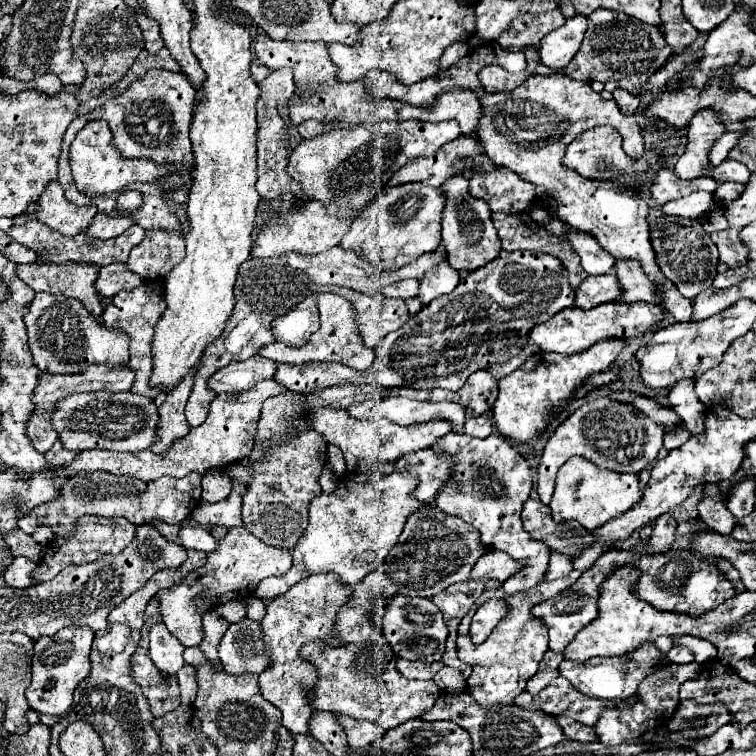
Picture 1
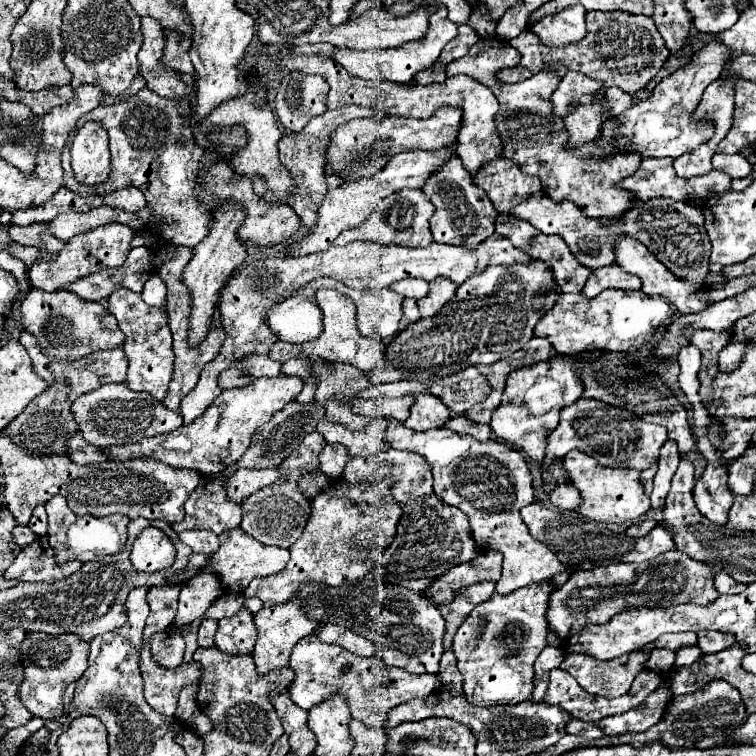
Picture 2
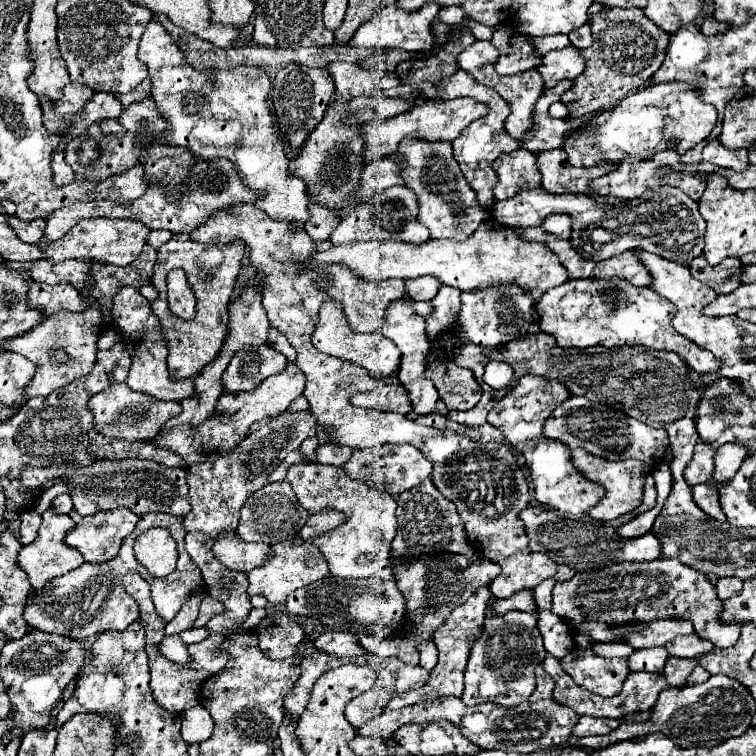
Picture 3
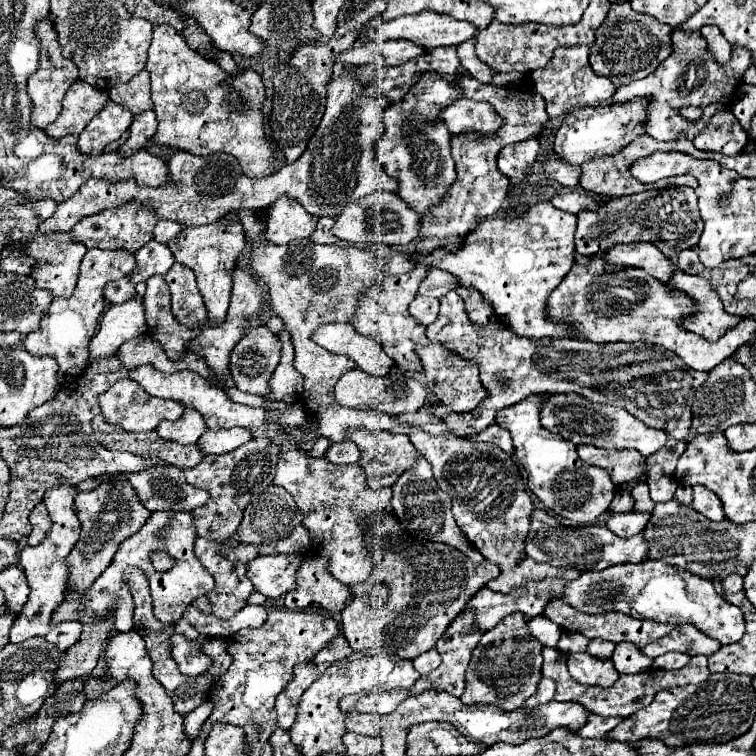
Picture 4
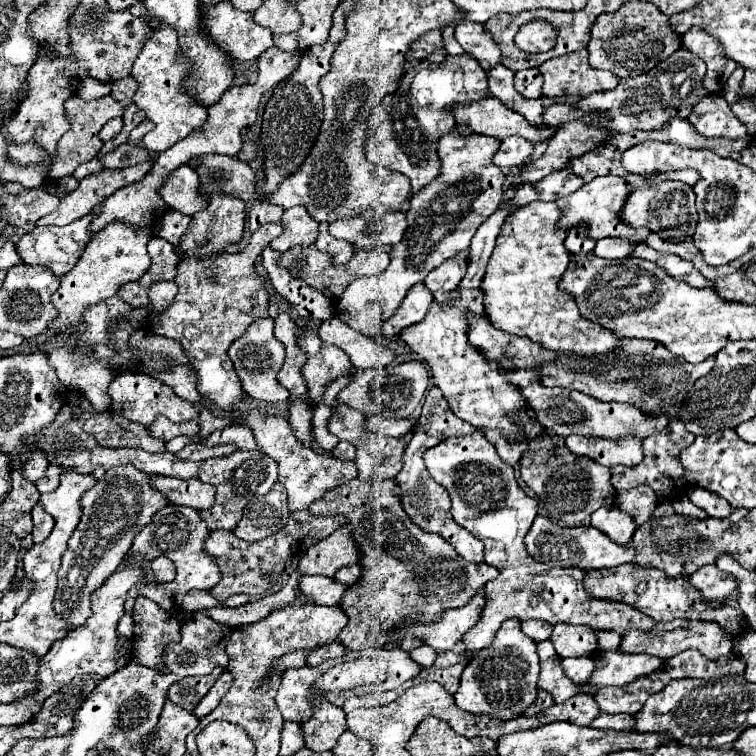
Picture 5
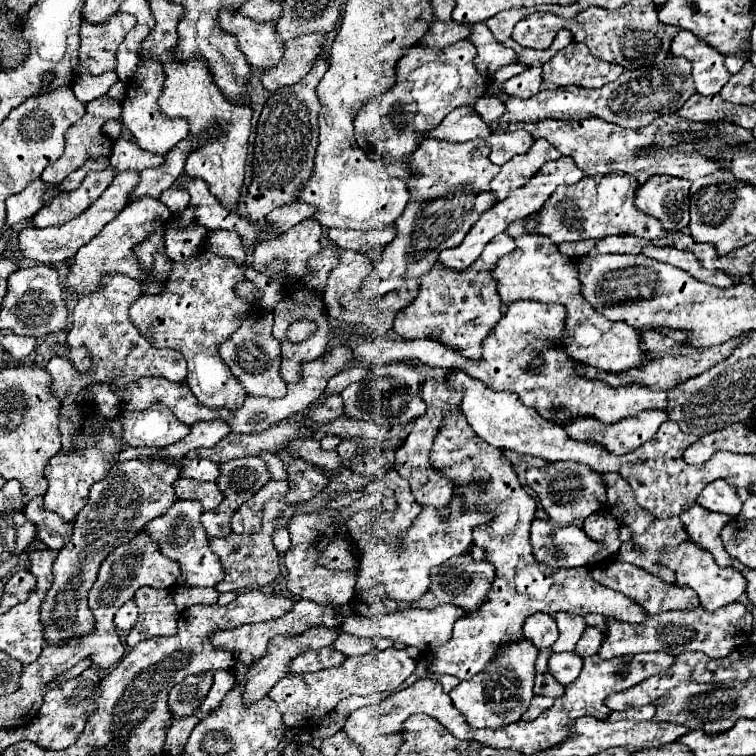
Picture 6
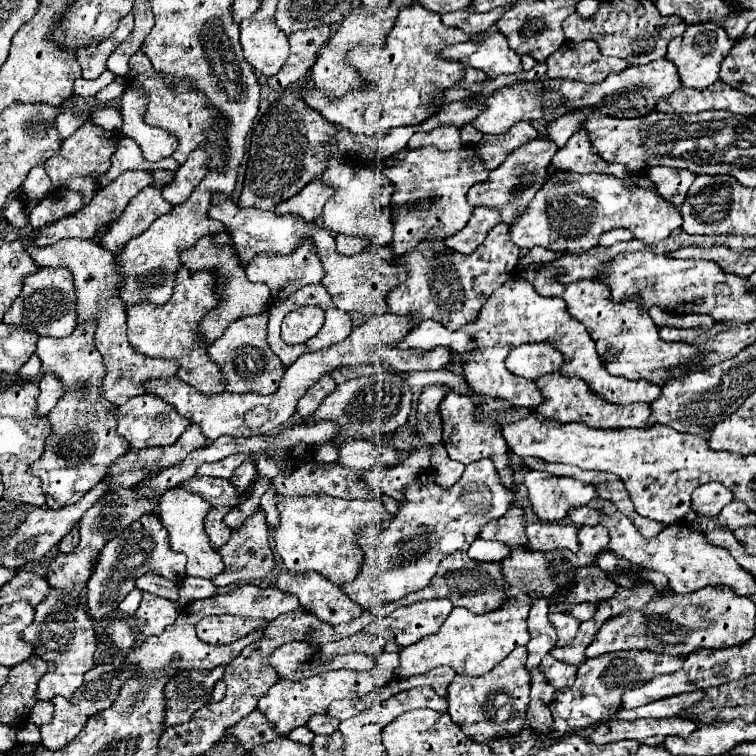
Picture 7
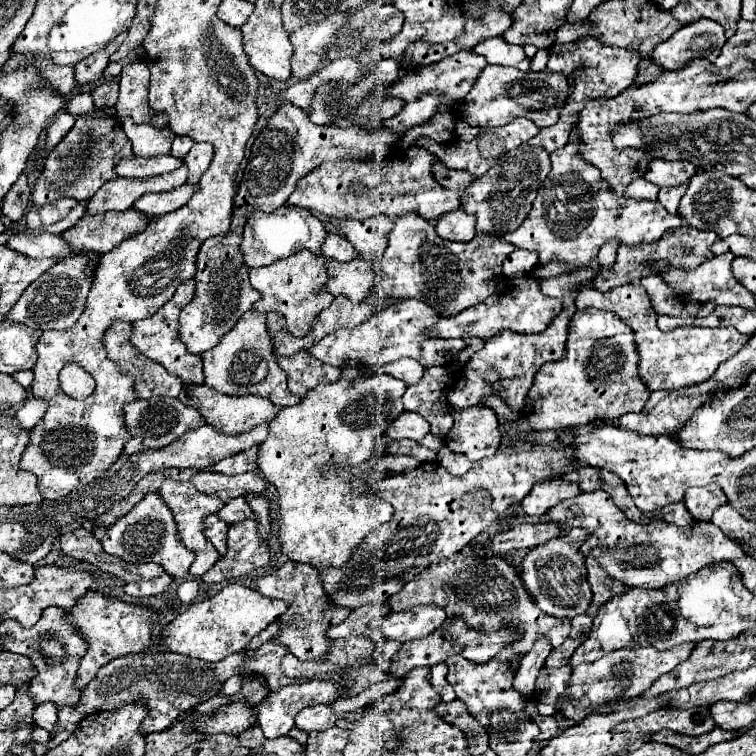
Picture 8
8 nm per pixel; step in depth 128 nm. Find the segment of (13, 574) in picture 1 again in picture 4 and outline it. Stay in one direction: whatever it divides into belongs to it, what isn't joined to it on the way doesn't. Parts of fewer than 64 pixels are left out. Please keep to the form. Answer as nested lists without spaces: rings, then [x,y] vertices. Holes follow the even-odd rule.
[[[56,486],[50,488],[44,494],[44,506],[50,514],[52,526],[46,532],[46,538],[38,546],[24,546],[20,552],[20,566],[28,578],[30,586],[30,596],[28,602],[24,604],[20,616],[14,620],[14,626],[10,630],[10,642],[24,642],[32,636],[44,636],[48,642],[56,644],[60,650],[68,650],[82,634],[82,624],[80,622],[64,622],[64,624],[52,624],[50,616],[54,608],[64,600],[64,590],[68,582],[68,566],[66,566],[66,556],[74,548],[78,536],[80,536],[80,520],[74,514],[74,496],[76,488],[74,486]]]

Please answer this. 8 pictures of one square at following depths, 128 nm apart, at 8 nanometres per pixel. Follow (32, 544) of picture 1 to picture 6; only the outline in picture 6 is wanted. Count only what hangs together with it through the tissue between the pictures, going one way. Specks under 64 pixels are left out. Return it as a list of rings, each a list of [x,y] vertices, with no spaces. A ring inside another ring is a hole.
[[[36,496],[28,502],[24,514],[28,516],[28,520],[36,526],[38,538],[40,542],[44,542],[48,548],[52,550],[60,550],[72,534],[72,524],[64,524],[60,520],[60,516],[44,510],[42,506],[42,496]]]

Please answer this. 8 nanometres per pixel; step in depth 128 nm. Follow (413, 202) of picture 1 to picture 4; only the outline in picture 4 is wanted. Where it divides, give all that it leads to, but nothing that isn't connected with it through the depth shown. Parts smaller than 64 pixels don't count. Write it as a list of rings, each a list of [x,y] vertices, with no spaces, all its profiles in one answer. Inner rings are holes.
[[[376,190],[352,204],[348,204],[342,214],[336,218],[336,224],[332,226],[332,234],[348,244],[360,244],[368,246],[372,242],[390,238],[392,246],[406,246],[412,240],[418,240],[420,236],[420,216],[412,212],[408,204],[396,194],[396,192],[386,192],[386,190]]]

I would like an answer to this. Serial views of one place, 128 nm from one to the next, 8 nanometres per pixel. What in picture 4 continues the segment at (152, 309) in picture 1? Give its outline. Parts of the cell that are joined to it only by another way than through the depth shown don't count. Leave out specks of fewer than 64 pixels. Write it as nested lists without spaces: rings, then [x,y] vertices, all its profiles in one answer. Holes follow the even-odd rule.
[[[144,364],[144,366],[132,368],[128,376],[134,382],[138,382],[142,386],[142,390],[146,394],[150,394],[150,396],[158,396],[158,398],[166,398],[166,400],[176,400],[176,402],[180,402],[184,406],[192,406],[192,408],[200,410],[200,414],[206,420],[206,426],[212,428],[212,430],[244,426],[244,428],[250,428],[254,432],[254,438],[272,438],[272,440],[278,440],[278,434],[282,430],[280,426],[270,426],[266,422],[266,410],[264,408],[250,408],[250,406],[244,406],[244,404],[234,404],[224,394],[222,388],[210,384],[208,380],[204,380],[202,376],[198,376],[196,372],[182,370],[182,372],[166,374],[166,372],[156,370],[152,364]]]

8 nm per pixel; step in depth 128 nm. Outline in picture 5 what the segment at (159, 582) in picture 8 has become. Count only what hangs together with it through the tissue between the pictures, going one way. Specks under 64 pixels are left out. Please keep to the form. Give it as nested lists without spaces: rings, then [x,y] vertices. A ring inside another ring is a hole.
[[[124,614],[124,616],[120,618],[120,624],[118,624],[118,634],[124,636],[124,638],[132,638],[132,628],[134,628],[132,614]]]

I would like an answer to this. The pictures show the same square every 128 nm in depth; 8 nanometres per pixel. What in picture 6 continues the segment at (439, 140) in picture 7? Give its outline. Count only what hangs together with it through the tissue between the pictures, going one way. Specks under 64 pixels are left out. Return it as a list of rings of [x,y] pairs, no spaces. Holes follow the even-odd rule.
[[[463,106],[448,114],[446,120],[428,136],[449,142],[465,142],[475,138],[486,138],[490,134],[487,124],[475,110],[470,106]],[[516,130],[516,132],[492,134],[490,138],[486,138],[486,144],[492,148],[490,160],[496,166],[502,166],[510,158],[514,158],[518,154],[526,154],[530,150],[530,146],[534,144],[534,140],[532,140],[532,136],[528,136],[528,132]]]

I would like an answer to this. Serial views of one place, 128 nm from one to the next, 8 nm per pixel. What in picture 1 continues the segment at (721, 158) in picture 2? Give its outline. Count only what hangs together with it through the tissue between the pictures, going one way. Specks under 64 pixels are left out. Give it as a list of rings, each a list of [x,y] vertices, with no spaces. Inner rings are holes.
[[[724,160],[720,168],[712,170],[712,178],[718,182],[738,182],[738,184],[748,184],[750,172],[744,168],[744,164],[734,162],[734,160]]]

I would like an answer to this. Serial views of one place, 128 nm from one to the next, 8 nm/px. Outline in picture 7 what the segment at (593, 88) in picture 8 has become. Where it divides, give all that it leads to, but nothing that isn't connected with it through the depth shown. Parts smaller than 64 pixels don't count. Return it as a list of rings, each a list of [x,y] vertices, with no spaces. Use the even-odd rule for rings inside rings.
[[[584,40],[584,42],[564,42],[564,48],[558,48],[548,60],[548,78],[570,78],[570,80],[580,80],[586,84],[594,84],[594,82],[602,82],[608,74],[612,72],[622,72],[624,68],[628,68],[628,64],[620,58],[606,58],[600,54],[598,44],[592,40]],[[582,108],[580,112],[570,112],[570,114],[564,114],[562,118],[558,118],[558,120],[554,120],[552,122],[552,132],[546,136],[546,138],[550,138],[552,142],[556,142],[560,148],[568,142],[568,138],[578,130],[576,128],[576,120],[580,120],[580,116],[586,116],[586,114],[590,114],[592,110],[590,108]]]

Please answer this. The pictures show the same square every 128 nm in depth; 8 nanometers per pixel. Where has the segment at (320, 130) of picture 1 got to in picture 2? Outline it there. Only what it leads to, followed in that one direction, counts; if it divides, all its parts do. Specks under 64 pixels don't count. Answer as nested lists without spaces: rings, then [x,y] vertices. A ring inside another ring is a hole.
[[[284,72],[278,84],[274,110],[288,132],[300,132],[314,116],[324,114],[328,82],[322,76]]]

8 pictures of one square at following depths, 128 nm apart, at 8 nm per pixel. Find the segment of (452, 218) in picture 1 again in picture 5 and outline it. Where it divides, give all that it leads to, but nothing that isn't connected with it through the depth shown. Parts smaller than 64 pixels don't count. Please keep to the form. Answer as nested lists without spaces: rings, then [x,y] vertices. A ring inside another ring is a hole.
[[[446,56],[446,62],[434,64],[418,64],[410,68],[394,94],[388,94],[380,100],[380,104],[372,110],[368,118],[370,138],[366,146],[366,156],[380,168],[388,168],[408,176],[412,188],[408,198],[418,194],[424,186],[428,186],[436,176],[440,176],[440,156],[438,156],[438,140],[454,128],[454,116],[450,108],[462,102],[474,102],[488,96],[486,72],[480,68],[472,56]]]

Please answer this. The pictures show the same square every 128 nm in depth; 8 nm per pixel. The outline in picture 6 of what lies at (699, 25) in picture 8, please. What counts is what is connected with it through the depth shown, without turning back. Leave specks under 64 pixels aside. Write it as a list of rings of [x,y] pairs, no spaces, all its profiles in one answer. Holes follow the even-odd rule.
[[[688,30],[678,32],[672,42],[670,54],[692,60],[694,84],[702,96],[718,94],[730,80],[730,72],[724,66],[724,56],[720,56],[720,52],[712,52],[712,48],[704,44],[704,40]]]

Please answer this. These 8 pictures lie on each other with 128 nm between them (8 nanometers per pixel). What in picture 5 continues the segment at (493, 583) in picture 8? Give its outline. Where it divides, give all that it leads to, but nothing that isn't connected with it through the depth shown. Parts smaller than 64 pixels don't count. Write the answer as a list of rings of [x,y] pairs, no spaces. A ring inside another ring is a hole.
[[[386,480],[382,486],[384,488],[380,492],[382,494],[380,498],[366,500],[366,496],[358,498],[358,482],[350,482],[350,484],[344,484],[340,488],[334,488],[332,492],[326,492],[322,500],[316,500],[308,508],[314,516],[336,516],[336,514],[346,516],[348,522],[352,524],[352,536],[354,536],[354,540],[358,544],[360,554],[362,554],[360,564],[362,564],[362,578],[366,582],[362,582],[360,590],[350,600],[352,602],[350,622],[346,624],[346,628],[338,636],[338,642],[342,642],[346,646],[346,650],[380,648],[382,644],[390,644],[394,640],[388,638],[386,632],[394,630],[396,622],[400,622],[400,620],[432,622],[440,614],[444,614],[446,610],[464,606],[474,596],[476,590],[484,588],[486,582],[490,582],[490,580],[494,580],[498,576],[498,568],[494,568],[490,564],[464,562],[464,558],[458,556],[458,554],[442,556],[440,554],[440,536],[426,534],[420,528],[416,528],[416,524],[412,524],[408,514],[402,510],[400,500],[396,496],[396,482]],[[556,624],[554,632],[550,636],[550,642],[554,644],[556,652],[562,658],[568,656],[590,656],[598,648],[596,634],[592,628],[576,628],[566,624]]]

